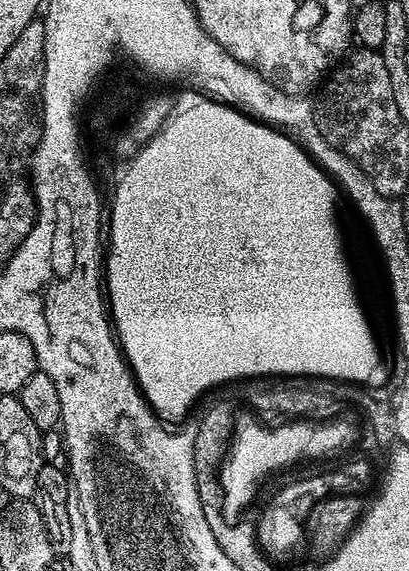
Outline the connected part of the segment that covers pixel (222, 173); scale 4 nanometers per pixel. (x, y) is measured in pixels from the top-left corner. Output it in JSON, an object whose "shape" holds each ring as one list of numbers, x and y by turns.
{"shape":[[211,91,211,93,201,93,201,95,199,95,199,93,187,93,187,97,183,97,183,101,179,101,179,111,177,111,177,107,175,107,175,109,173,109,173,117,171,117,171,125,169,125,169,127,167,127,167,129,165,129,165,131,163,131,163,133,161,133,161,135,159,135,159,127,157,127,157,129,155,129,155,131,153,131,153,133,151,133,151,135,145,135,145,137,147,137,147,139,145,139,145,141,143,141,143,144,142,144,142,145,141,145,141,152,142,152,142,154,143,154,143,155,144,155,144,156,146,156,146,155,160,155,160,157,161,157,161,158,163,158,163,159,139,159,139,158,143,158,143,157,123,157,123,167,121,167,121,171,119,171,119,175,123,175,123,173,125,173,125,177,123,177,123,179,121,179,121,187,113,187,113,214,111,214,111,215,110,215,110,216,109,216,109,223,111,223,111,252,109,252,109,253,108,253,108,252,106,252,106,255,105,255,105,295,106,295,106,298,107,298,107,299,108,299,108,300,109,300,109,315,110,315,110,318,111,318,111,319,112,319,112,320,113,320,113,327,114,327,114,330,115,330,115,331,116,331,116,332,117,332,117,339,118,339,118,342,119,342,119,343,120,343,120,344,121,344,121,350,122,350,122,352,123,352,123,354,124,354,124,356,125,356,125,358,126,358,126,360,127,360,127,362,128,362,128,364,129,364,129,366,130,366,130,368,131,368,131,370,132,370,132,372,133,372,133,374,134,374,134,377,135,377,135,381,136,381,136,383,138,383,138,385,139,385,139,389,140,389,140,391,142,391,142,393,143,393,143,397,144,397,144,399,146,399,146,400,147,400,147,402,148,402,148,404,149,404,149,406,150,406,150,408,151,408,151,410,152,410,152,411,163,411,163,415,172,415,172,416,173,416,173,417,174,417,174,415,183,415,183,411,184,411,184,409,185,409,185,408,186,408,186,407,187,407,187,403,191,403,191,399,195,399,195,395,199,395,199,391,203,391,203,387,207,387,207,386,208,386,208,385,209,385,209,384,211,384,211,383,216,383,216,382,217,382,217,380,219,380,219,379,231,379,231,375,255,375,255,371,323,371,323,375,343,375,343,379,363,379,363,383,379,383,379,379,383,379,383,363,379,363,379,347,378,347,378,346,377,346,377,345,376,345,376,343,371,343,371,335,367,335,367,323,363,323,363,314,361,314,361,308,359,308,359,307,355,307,355,299,351,299,351,286,350,286,350,285,349,285,349,284,347,284,347,270,346,270,346,269,344,269,344,267,343,267,343,258,341,258,341,257,340,257,340,256,339,256,339,235,335,235,335,223,331,223,331,211,332,211,332,210,333,210,333,208,335,208,335,207,336,207,336,206,337,206,337,199,335,199,335,191,336,191,336,195,337,195,337,187,336,187,336,184,335,184,335,183,334,183,334,182,333,182,333,180,332,180,332,178,331,178,331,176,330,176,330,175,328,175,328,174,327,174,327,172,326,172,326,171,325,171,325,169,324,169,324,165,323,165,323,164,322,164,322,162,321,162,321,160,319,160,319,158,318,158,318,156,315,156,315,152,314,152,314,151,312,151,312,150,311,150,311,147,307,147,307,143,306,143,306,141,305,141,305,140,303,140,303,139,298,139,298,137,297,137,297,136,296,136,296,135,291,135,291,131,286,131,286,129,284,129,284,128,283,128,283,125,282,125,282,123,275,123,275,122,273,122,273,117,264,117,264,116,263,116,263,115,260,115,260,114,258,114,258,113,257,113,257,109,248,109,248,107,244,107,244,106,242,106,242,105,241,105,241,103,240,103,240,102,236,102,236,101,233,101,233,100,232,100,232,99,223,99,223,96,222,96,222,95,219,95,219,94,216,94,216,92,215,92,215,91]]}

